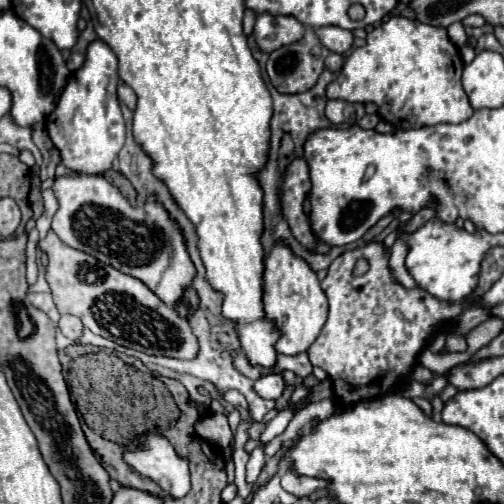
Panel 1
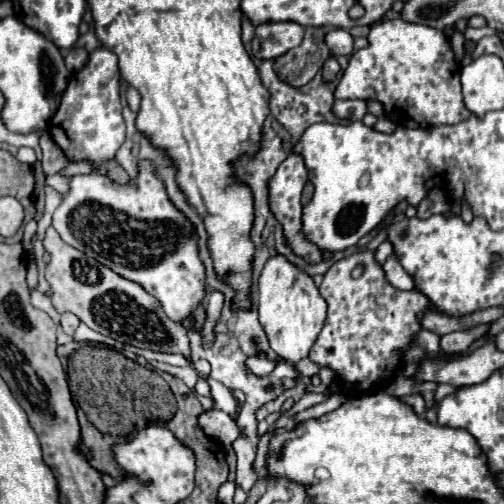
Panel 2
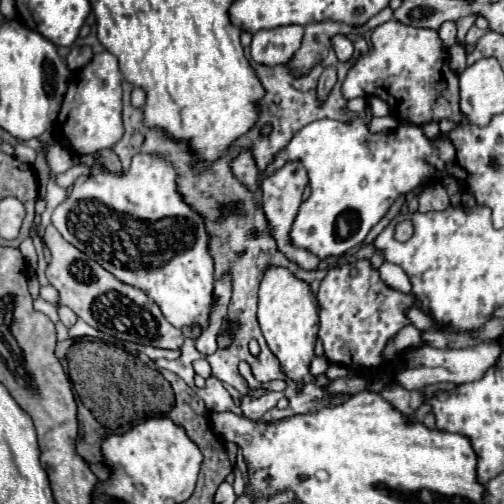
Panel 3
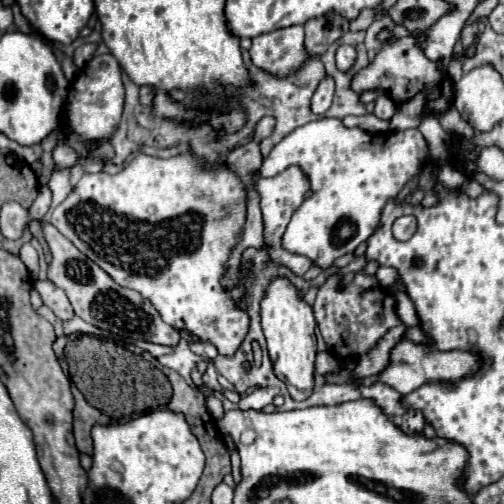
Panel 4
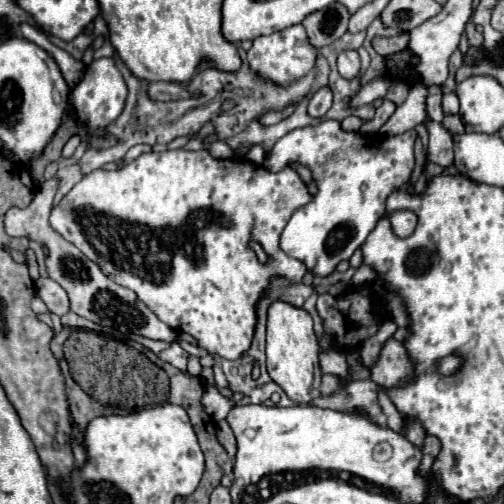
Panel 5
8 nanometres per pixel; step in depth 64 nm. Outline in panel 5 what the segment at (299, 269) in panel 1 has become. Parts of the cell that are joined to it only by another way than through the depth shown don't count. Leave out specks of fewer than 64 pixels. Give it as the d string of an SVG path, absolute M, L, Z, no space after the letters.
M274 302L268 310L266 368L270 378L286 392L286 396L294 404L310 404L320 396L322 370L320 370L318 354L320 354L320 346L312 330L312 318L308 316L308 312L284 302Z

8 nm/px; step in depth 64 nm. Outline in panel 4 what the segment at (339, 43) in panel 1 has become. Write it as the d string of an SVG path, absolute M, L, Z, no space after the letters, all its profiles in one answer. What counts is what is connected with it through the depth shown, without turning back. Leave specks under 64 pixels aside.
M340 46L336 52L336 66L340 72L348 72L356 62L354 46Z

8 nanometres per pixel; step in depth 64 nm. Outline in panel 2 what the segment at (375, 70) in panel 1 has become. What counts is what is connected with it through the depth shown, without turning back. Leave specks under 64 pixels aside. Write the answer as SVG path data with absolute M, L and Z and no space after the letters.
M394 18L374 24L368 42L368 48L352 54L336 88L336 98L378 100L384 104L384 114L406 128L458 124L470 118L462 100L460 66L442 30Z

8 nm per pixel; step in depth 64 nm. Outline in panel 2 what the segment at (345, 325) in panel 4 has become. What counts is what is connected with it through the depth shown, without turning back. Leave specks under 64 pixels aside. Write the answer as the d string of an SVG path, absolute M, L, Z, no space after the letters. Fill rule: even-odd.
M356 252L332 264L324 274L320 294L328 304L328 312L324 328L312 346L310 360L332 368L342 380L346 394L382 390L390 382L402 350L412 344L412 336L420 330L424 310L432 308L428 298L418 290L404 292L394 288L374 260L374 252ZM356 266L364 266L360 278L350 276Z

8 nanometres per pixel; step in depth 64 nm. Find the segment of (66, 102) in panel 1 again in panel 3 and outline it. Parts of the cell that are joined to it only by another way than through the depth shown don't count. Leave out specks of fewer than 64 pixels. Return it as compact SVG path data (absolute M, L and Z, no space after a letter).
M96 54L76 76L72 76L60 108L58 128L68 138L66 146L78 154L96 154L98 150L112 148L122 138L122 74L114 54Z

